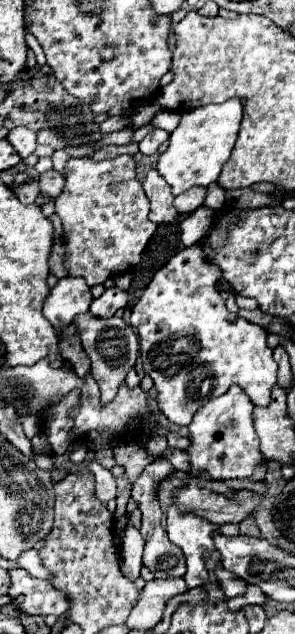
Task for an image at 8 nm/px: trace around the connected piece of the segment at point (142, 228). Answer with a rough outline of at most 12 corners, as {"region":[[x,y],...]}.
{"region":[[130,155],[70,159],[56,215],[94,287],[156,231]]}

